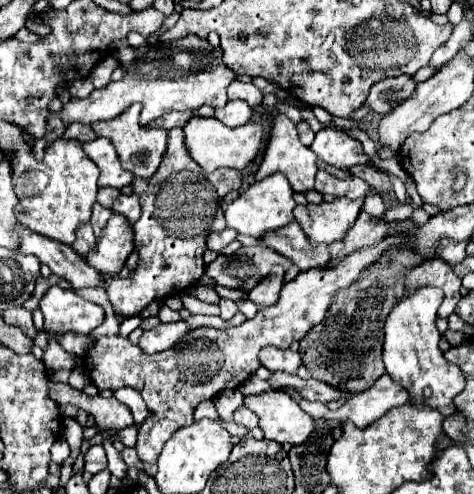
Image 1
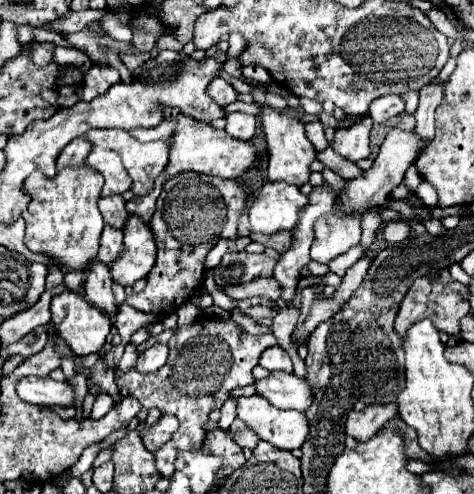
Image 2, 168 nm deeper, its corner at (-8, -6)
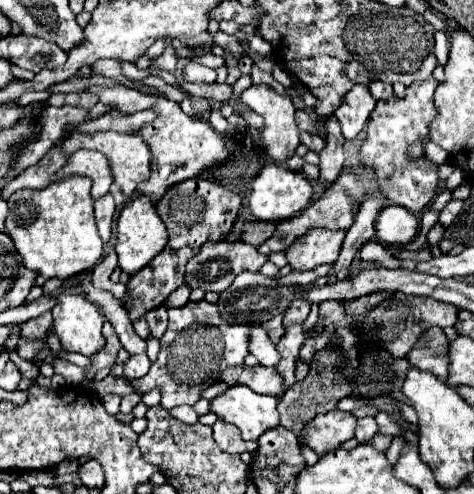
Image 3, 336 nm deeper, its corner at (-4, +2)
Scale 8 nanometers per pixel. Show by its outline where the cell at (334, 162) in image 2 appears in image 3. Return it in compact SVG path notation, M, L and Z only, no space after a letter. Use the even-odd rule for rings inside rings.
M300 132L300 142L312 152L320 152L326 146L326 140L320 134L308 134L308 132Z

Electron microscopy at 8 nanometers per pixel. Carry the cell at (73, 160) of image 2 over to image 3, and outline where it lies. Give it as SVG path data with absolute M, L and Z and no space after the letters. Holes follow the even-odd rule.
M60 146L52 148L48 152L48 156L44 156L44 160L40 160L40 164L24 170L12 182L8 182L2 188L2 198L8 200L20 188L36 188L36 190L46 188L52 182L52 176L66 164L66 160L68 160L68 156L60 150Z

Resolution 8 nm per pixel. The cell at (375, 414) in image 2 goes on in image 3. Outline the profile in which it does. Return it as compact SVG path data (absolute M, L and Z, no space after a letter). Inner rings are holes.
M332 410L324 416L316 416L308 424L302 444L316 450L318 456L324 456L326 452L332 452L342 442L354 436L356 420L358 418L352 412L342 412L342 410Z

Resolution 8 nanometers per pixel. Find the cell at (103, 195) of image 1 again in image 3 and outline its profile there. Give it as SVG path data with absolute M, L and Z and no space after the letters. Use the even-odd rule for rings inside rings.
M106 194L106 196L102 196L102 198L98 198L98 200L94 202L96 226L98 226L100 238L102 238L104 242L108 242L108 240L110 240L110 234L112 234L114 210L116 210L116 204L114 204L114 198L112 198L112 194Z

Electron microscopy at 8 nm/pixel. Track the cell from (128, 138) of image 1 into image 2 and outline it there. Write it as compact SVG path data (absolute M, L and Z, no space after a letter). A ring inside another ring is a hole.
M112 128L112 130L92 130L92 132L86 132L84 138L86 138L92 146L108 148L108 150L114 150L114 152L120 154L120 158L122 158L122 162L124 162L124 168L126 168L128 176L132 178L130 190L132 190L136 196L148 194L148 192L152 190L152 184L154 184L156 176L158 176L158 174L166 168L166 164L168 164L170 146L168 146L168 142L164 142L164 140L142 144L142 142L138 142L136 138L132 138L126 130L118 130L118 128Z

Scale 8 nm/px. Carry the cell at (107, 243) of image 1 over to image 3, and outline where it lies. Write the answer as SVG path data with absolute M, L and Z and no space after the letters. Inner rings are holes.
M140 196L140 198L130 200L126 204L126 208L120 212L118 222L116 222L116 252L118 252L118 264L120 264L122 272L132 276L138 270L142 270L156 254L160 254L164 250L166 242L168 242L166 226L160 220L160 216L156 214L156 208L150 202L150 198Z

